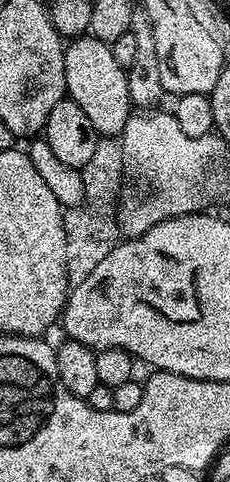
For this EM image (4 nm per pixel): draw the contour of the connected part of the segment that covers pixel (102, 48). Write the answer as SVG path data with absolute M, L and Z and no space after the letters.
M89 35L73 38L65 46L64 79L69 100L75 101L92 119L92 127L103 138L117 138L124 131L132 112L132 102L128 95L126 70L116 63L110 45Z

